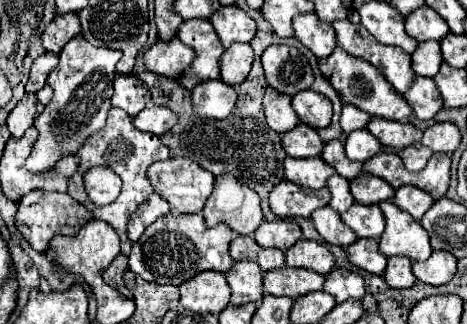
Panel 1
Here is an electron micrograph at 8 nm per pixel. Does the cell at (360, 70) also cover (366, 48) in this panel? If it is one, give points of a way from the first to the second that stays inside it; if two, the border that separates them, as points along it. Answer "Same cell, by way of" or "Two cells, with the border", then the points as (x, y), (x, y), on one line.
Two cells, with the border (337, 46), (342, 47), (344, 51), (347, 51), (347, 54), (365, 59), (372, 63), (373, 66), (381, 69), (385, 78), (395, 89)

